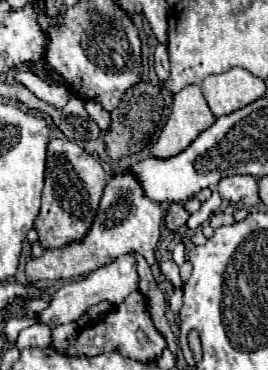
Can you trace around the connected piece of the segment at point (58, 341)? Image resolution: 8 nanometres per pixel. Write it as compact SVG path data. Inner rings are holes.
M73 322L73 324L63 324L63 326L57 326L53 332L55 332L55 336L53 336L51 346L53 346L55 350L59 350L59 352L65 352L67 344L77 336L79 326L77 326L75 322Z

